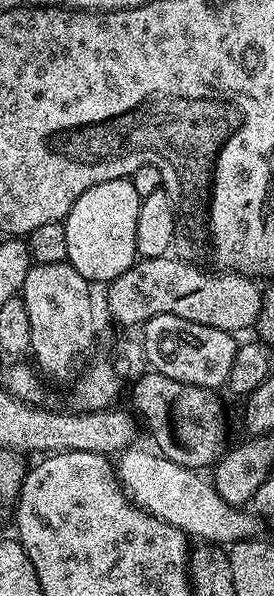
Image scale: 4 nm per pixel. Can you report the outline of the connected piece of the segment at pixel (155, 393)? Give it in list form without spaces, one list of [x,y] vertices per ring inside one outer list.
[[[151,370],[140,374],[133,384],[131,407],[143,425],[148,426],[155,442],[153,445],[163,458],[200,472],[204,468],[211,469],[225,454],[228,444],[226,418],[222,402],[215,391],[184,384]]]

